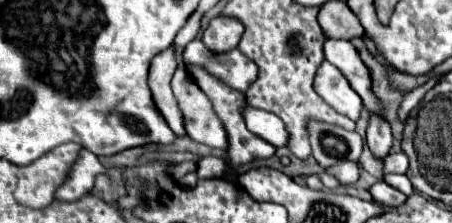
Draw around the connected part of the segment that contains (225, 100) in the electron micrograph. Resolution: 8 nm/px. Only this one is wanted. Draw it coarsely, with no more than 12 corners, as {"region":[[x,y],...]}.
{"region":[[189,70],[211,98],[229,136],[229,164],[275,154],[275,146],[247,130],[245,94]]}

